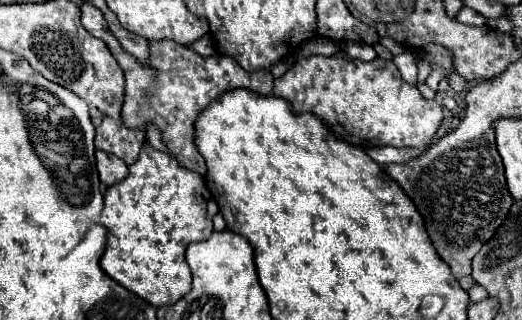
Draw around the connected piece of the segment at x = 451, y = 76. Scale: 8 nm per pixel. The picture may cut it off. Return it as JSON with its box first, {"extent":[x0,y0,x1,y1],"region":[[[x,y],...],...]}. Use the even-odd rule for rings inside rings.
{"extent":[446,71,468,93],"region":[[[450,71],[446,79],[448,79],[448,83],[450,83],[450,89],[452,89],[452,91],[456,91],[456,93],[466,91],[466,87],[468,87],[468,81],[466,81],[464,77],[460,77],[456,71]]]}

